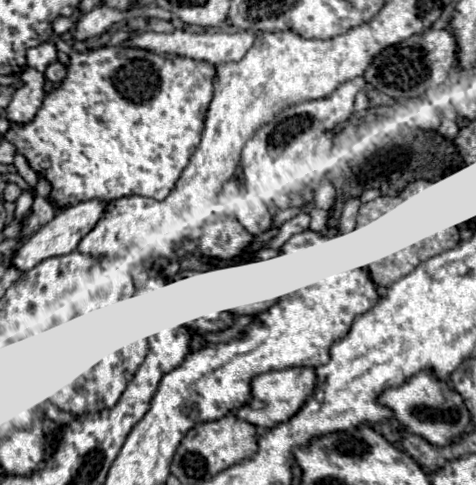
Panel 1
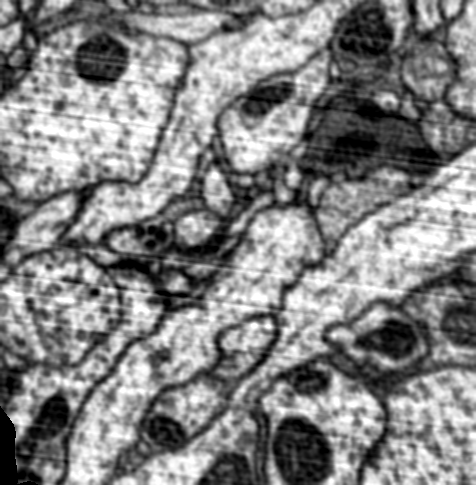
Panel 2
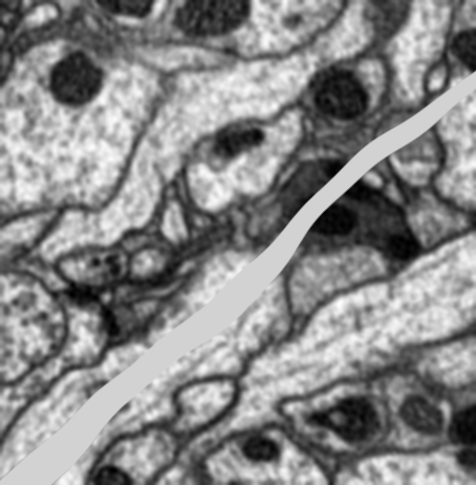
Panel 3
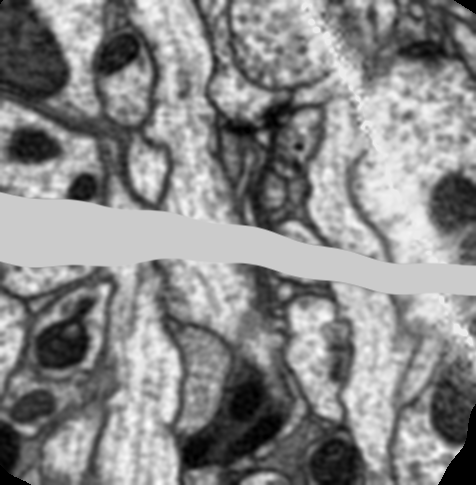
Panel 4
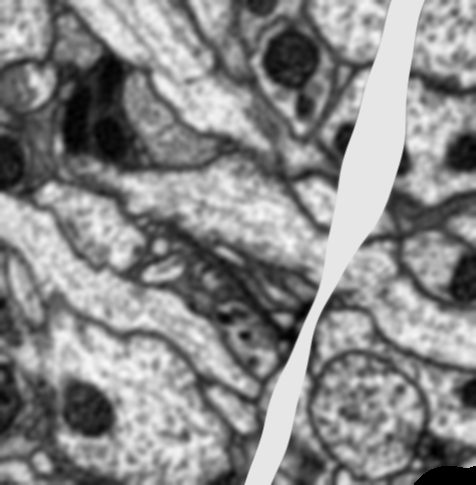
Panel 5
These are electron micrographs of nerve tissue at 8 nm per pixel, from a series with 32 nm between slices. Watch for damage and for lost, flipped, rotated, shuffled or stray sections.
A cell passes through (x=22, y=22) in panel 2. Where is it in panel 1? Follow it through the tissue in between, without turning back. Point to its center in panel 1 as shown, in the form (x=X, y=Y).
(x=39, y=58)

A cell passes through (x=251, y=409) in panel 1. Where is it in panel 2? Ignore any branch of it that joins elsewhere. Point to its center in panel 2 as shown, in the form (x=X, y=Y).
(x=243, y=349)

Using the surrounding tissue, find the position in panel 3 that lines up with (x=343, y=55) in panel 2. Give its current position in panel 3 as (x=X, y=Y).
(x=318, y=112)

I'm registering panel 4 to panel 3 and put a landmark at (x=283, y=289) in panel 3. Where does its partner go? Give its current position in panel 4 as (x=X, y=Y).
(x=212, y=328)

